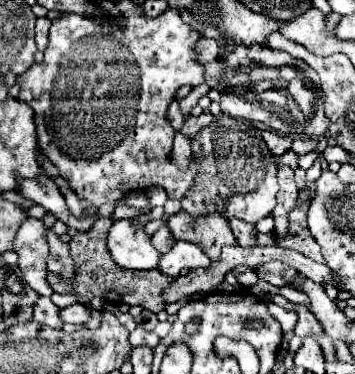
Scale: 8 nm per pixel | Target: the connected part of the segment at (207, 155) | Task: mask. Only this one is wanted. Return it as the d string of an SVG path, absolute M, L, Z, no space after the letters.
M221 115L213 125L203 127L193 139L193 155L201 159L197 185L181 201L183 211L189 215L219 213L225 219L241 219L257 223L271 215L277 195L277 165L261 139L261 131L249 121Z

